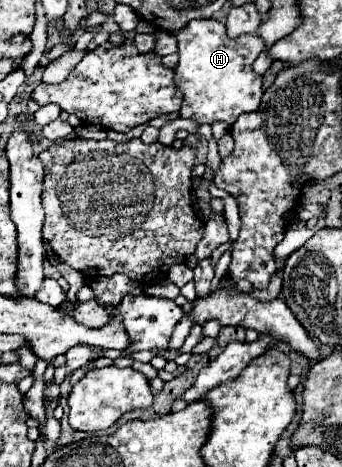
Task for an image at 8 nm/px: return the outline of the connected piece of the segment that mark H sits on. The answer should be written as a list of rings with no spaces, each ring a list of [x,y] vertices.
[[[202,19],[202,21],[190,21],[186,29],[180,29],[176,35],[178,41],[178,65],[174,67],[174,81],[180,93],[184,95],[180,117],[194,119],[196,123],[214,123],[214,121],[224,121],[232,125],[238,115],[256,111],[262,99],[262,77],[252,71],[252,63],[256,57],[266,49],[264,41],[258,35],[242,35],[236,39],[230,39],[226,35],[224,23],[216,19]]]

